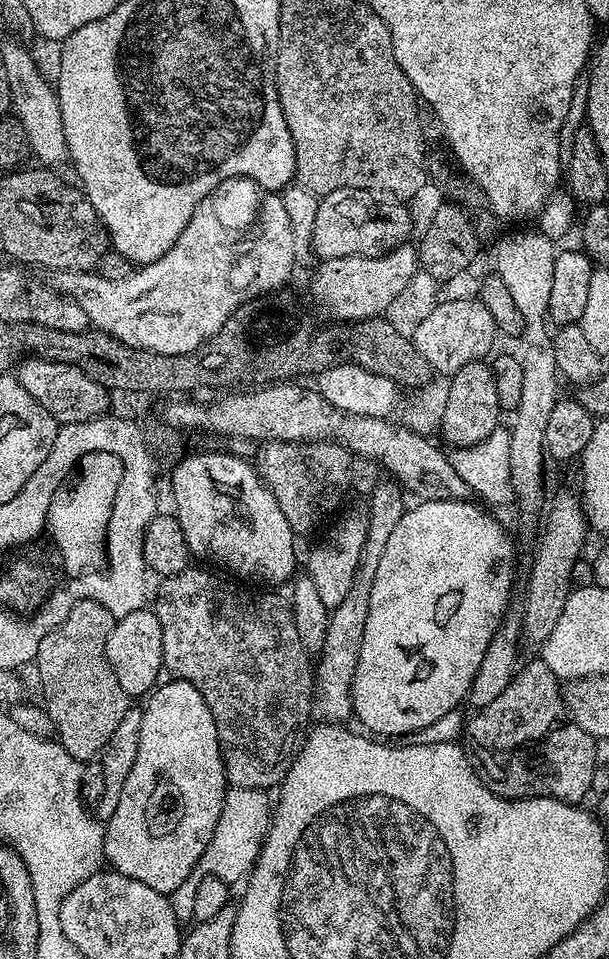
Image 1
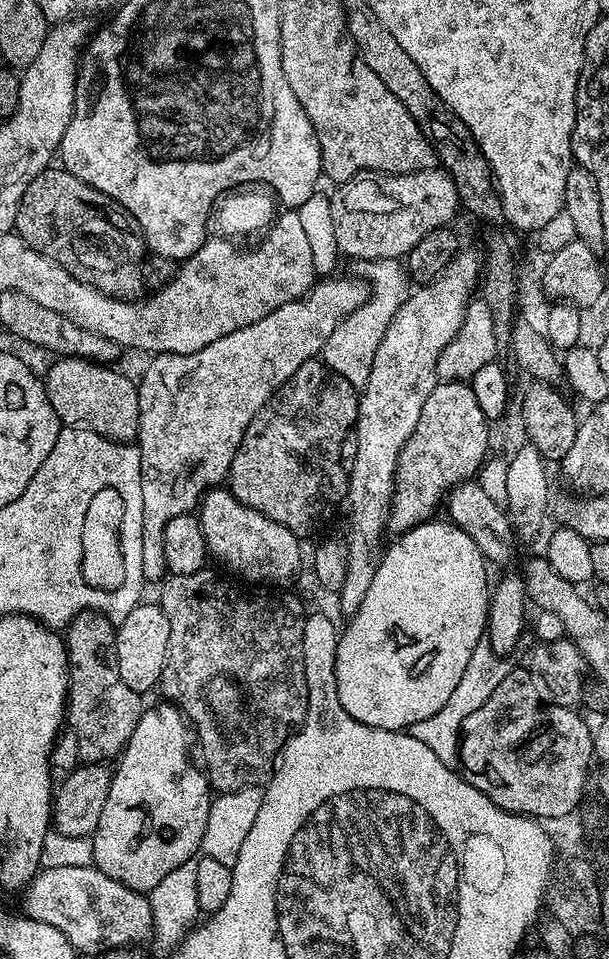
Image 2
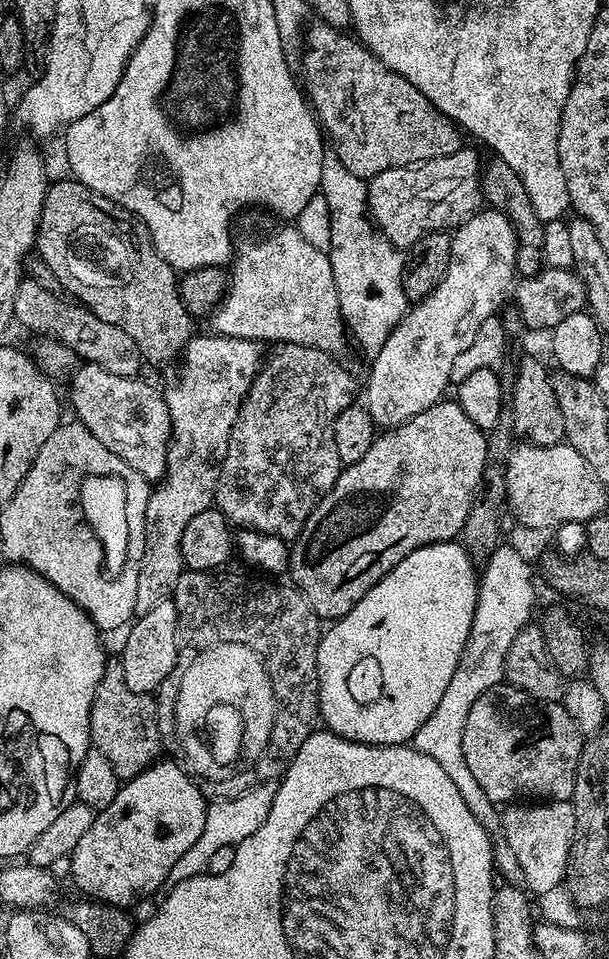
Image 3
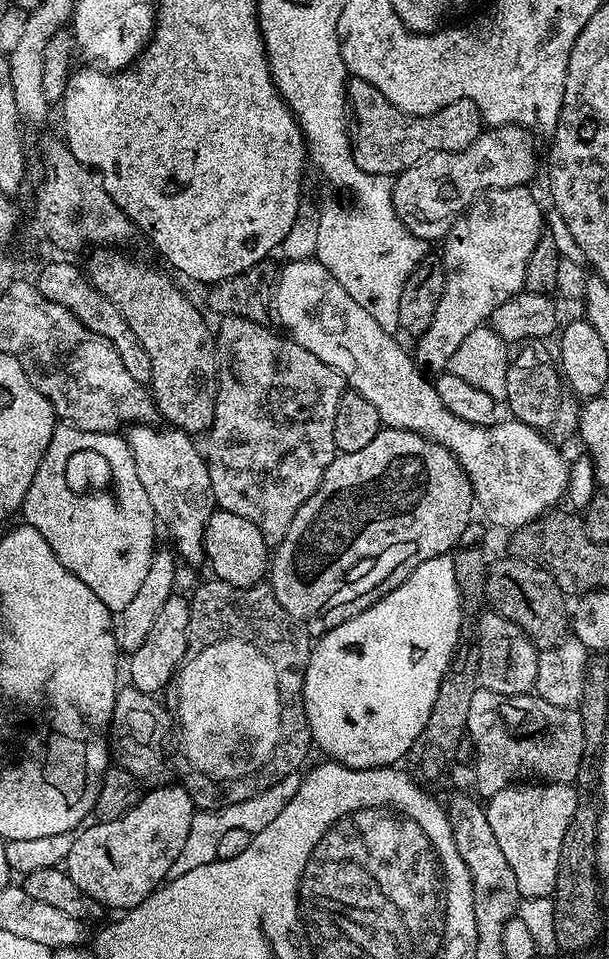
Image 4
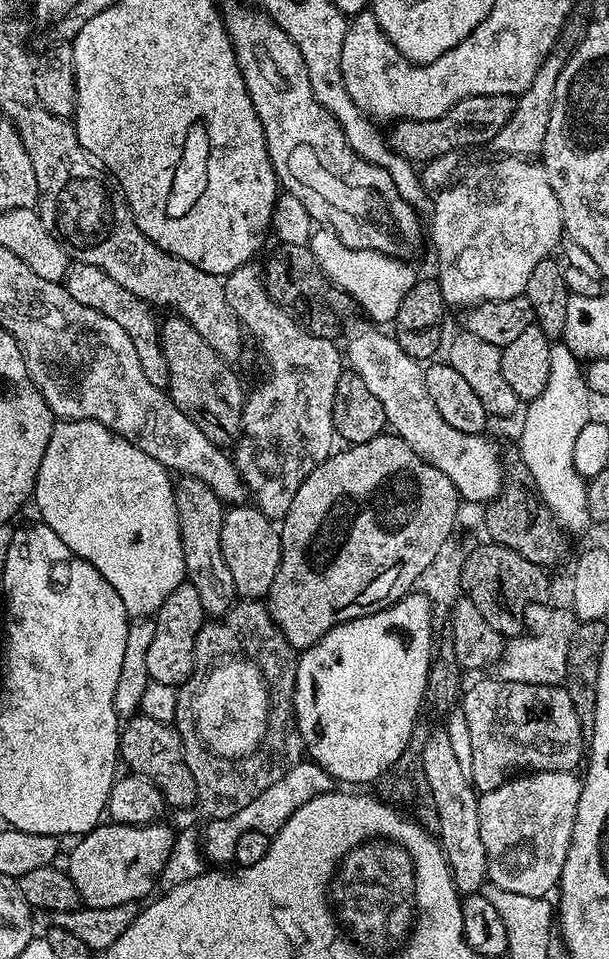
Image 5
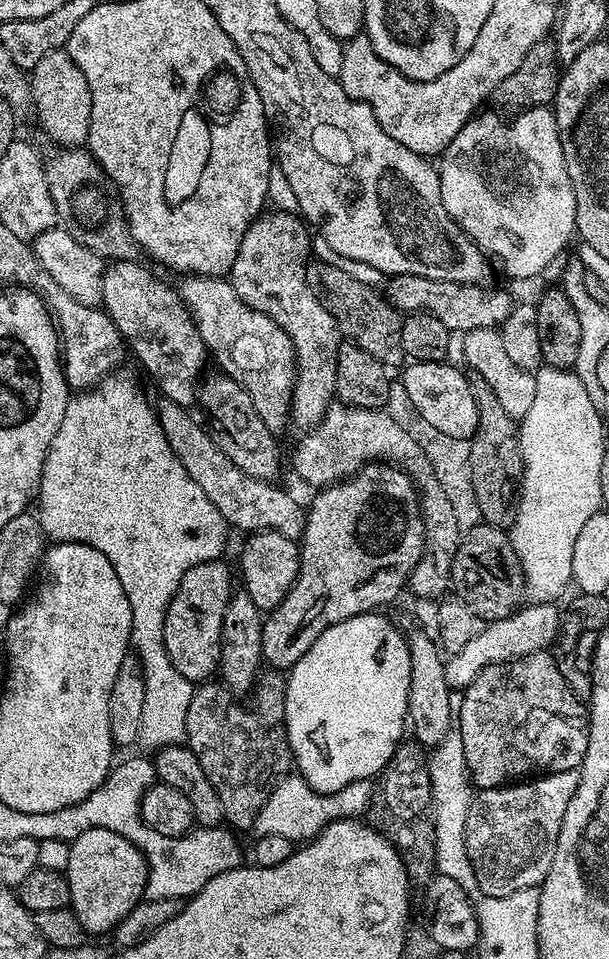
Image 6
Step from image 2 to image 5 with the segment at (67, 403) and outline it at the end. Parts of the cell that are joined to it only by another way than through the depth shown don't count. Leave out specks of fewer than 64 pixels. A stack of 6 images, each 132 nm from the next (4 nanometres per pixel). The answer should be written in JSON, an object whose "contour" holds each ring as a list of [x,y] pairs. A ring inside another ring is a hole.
{"contour":[[[180,476],[174,487],[187,583],[192,584],[194,590],[198,590],[205,617],[219,618],[226,615],[238,600],[234,578],[226,567],[226,558],[222,558],[222,522],[226,511],[225,505],[221,504],[219,498],[206,486],[206,482],[198,482],[198,478],[193,476]]]}

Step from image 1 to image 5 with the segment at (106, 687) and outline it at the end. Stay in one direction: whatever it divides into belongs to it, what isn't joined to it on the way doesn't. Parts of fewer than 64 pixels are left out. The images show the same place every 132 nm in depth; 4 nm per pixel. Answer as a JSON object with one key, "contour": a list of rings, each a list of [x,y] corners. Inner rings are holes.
{"contour":[[[137,714],[127,721],[120,730],[120,754],[125,769],[146,777],[161,791],[165,805],[172,808],[188,808],[196,804],[196,787],[194,774],[190,774],[190,766],[186,766],[184,744],[180,733],[172,724],[154,722],[154,718],[146,718]]]}

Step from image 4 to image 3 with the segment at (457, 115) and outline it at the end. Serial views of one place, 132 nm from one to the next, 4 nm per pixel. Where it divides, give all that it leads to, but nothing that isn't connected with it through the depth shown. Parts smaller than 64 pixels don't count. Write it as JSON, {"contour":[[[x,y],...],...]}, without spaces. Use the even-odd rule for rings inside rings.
{"contour":[[[316,22],[310,28],[302,36],[302,84],[330,150],[340,159],[342,166],[350,170],[350,174],[371,178],[391,168],[411,168],[434,158],[446,158],[462,147],[462,132],[458,125],[449,116],[441,114],[413,84],[406,82],[406,78],[389,70],[355,35],[345,34],[323,22]]]}

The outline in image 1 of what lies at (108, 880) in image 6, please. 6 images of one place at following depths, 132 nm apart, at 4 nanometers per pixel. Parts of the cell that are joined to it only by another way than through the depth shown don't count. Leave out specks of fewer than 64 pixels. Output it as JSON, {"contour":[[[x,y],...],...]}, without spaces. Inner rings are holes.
{"contour":[[[172,678],[169,681],[169,684],[161,683],[147,697],[148,705],[143,705],[138,758],[134,758],[126,786],[122,786],[122,798],[118,798],[118,807],[104,830],[104,859],[111,871],[146,882],[146,886],[165,894],[173,894],[192,880],[198,858],[202,858],[206,846],[210,846],[210,838],[214,837],[223,798],[230,787],[224,775],[218,726],[214,726],[214,714],[210,714],[204,695],[188,680]]]}

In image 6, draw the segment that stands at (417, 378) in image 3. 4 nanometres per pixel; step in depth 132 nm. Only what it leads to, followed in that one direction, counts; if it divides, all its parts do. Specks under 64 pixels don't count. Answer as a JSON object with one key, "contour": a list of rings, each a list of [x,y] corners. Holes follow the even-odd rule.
{"contour":[[[541,106],[539,108],[525,108],[522,112],[517,112],[511,117],[509,124],[500,124],[501,117],[495,111],[485,111],[483,114],[477,114],[468,121],[458,134],[454,134],[454,142],[446,146],[446,150],[441,152],[438,157],[438,171],[440,173],[440,193],[442,202],[450,214],[450,218],[459,224],[460,231],[468,239],[473,240],[480,251],[487,254],[493,261],[500,260],[504,267],[504,272],[508,276],[513,276],[516,280],[528,280],[531,276],[536,278],[543,277],[546,265],[558,255],[567,249],[567,244],[571,242],[572,236],[577,235],[576,230],[576,203],[574,202],[574,186],[570,182],[570,174],[566,170],[566,158],[562,154],[562,142],[558,138],[558,122],[556,113],[551,107]]]}

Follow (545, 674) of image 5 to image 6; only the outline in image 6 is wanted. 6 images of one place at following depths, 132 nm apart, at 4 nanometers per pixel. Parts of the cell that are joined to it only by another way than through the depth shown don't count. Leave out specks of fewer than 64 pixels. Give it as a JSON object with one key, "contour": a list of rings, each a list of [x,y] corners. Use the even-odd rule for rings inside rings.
{"contour":[[[532,604],[529,608],[521,607],[511,616],[485,623],[484,629],[466,646],[462,646],[462,650],[451,653],[445,659],[448,687],[453,690],[469,688],[474,678],[478,678],[478,674],[486,666],[509,664],[511,660],[551,649],[560,635],[561,615],[561,609],[556,609],[552,604]]]}

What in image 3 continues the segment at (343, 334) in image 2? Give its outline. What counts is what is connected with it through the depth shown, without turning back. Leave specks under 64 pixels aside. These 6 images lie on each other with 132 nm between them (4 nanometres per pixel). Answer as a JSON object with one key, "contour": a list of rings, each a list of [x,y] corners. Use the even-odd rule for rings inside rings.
{"contour":[[[331,150],[325,151],[324,161],[322,162],[322,178],[320,179],[319,193],[326,198],[326,203],[330,210],[330,247],[327,250],[330,258],[330,266],[334,270],[334,286],[338,290],[338,302],[342,310],[342,318],[346,325],[347,331],[350,333],[354,344],[357,344],[368,358],[377,356],[382,350],[382,346],[386,346],[386,338],[390,338],[390,334],[398,326],[398,322],[404,317],[405,312],[410,307],[410,301],[406,298],[406,294],[402,290],[402,274],[404,273],[405,253],[401,249],[395,248],[387,238],[381,236],[379,231],[374,227],[367,211],[368,211],[368,185],[363,179],[354,174],[350,174],[350,170],[346,170],[346,166],[342,166],[342,162]]]}

